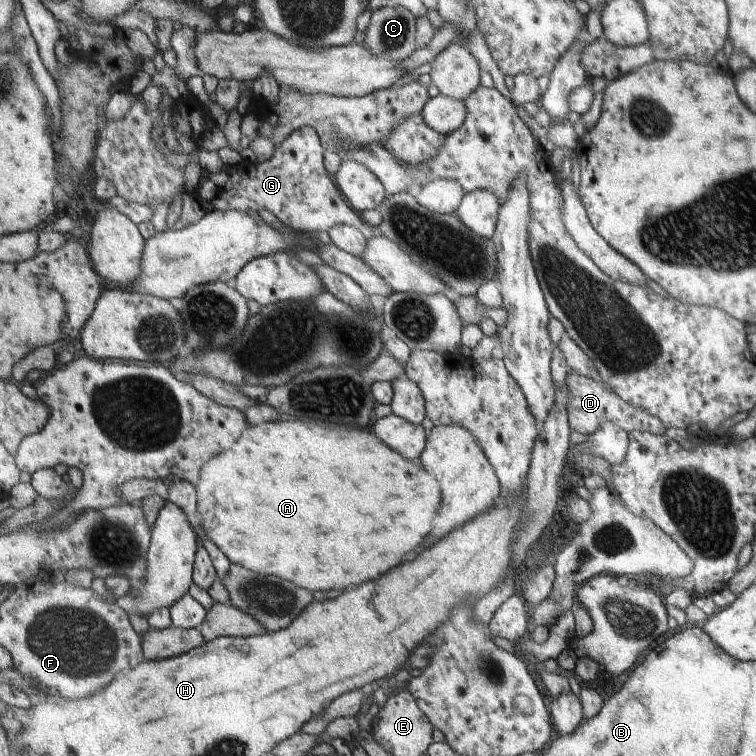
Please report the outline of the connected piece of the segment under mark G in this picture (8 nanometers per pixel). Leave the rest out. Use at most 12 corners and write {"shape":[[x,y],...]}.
{"shape":[[312,127],[261,164],[201,173],[205,212],[265,209],[293,232],[367,224]]}

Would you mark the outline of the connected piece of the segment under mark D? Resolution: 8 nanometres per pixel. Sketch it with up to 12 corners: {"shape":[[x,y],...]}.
{"shape":[[570,371],[572,431],[593,435],[610,421],[629,434],[666,425],[603,380]]}

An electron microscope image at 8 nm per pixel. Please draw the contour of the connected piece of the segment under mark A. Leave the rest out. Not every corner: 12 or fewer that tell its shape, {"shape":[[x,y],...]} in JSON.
{"shape":[[250,426],[196,486],[229,561],[309,590],[425,542],[442,486],[372,430]]}

